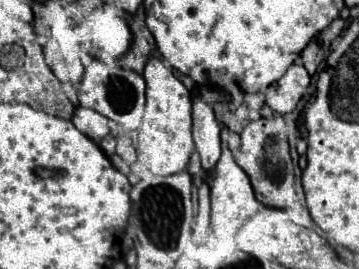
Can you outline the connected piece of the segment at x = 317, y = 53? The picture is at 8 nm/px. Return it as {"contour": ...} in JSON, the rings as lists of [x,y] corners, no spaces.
{"contour":[[[310,40],[310,44],[300,54],[300,62],[308,70],[310,76],[316,74],[322,58],[326,58],[326,46],[320,46],[320,42],[314,42],[314,40]]]}

